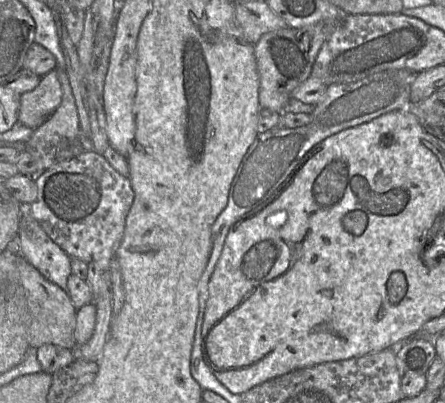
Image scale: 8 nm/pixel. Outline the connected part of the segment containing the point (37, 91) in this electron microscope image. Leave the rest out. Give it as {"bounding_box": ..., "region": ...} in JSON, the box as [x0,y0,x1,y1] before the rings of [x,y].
{"bounding_box":[18,70,62,129],"region":[[[56,70],[40,79],[31,91],[20,96],[18,123],[32,129],[41,126],[59,107],[62,101],[62,88]]]}

